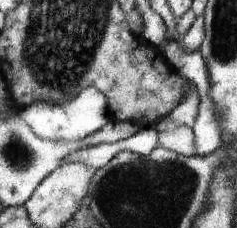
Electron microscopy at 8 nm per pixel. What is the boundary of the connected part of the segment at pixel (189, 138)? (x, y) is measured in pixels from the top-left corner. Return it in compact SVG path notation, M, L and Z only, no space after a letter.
M165 116L155 125L157 130L157 138L159 147L167 148L188 157L197 154L197 146L195 146L195 135L193 129L187 126L179 126L175 122L169 120L169 116Z

